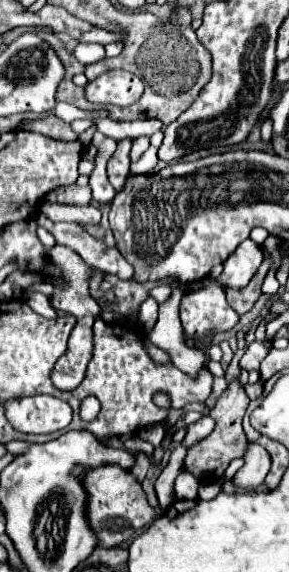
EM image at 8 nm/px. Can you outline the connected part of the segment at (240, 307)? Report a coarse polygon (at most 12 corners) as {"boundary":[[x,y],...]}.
{"boundary":[[265,255],[263,265],[245,289],[225,291],[229,303],[239,315],[261,297],[271,261]]}

